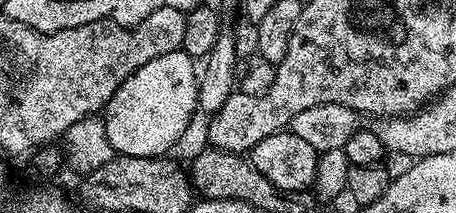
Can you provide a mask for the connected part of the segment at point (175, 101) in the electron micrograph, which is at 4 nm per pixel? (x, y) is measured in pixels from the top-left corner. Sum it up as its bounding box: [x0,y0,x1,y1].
[103,50,199,158]

